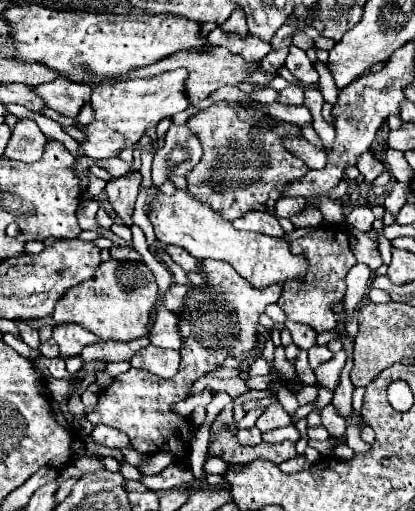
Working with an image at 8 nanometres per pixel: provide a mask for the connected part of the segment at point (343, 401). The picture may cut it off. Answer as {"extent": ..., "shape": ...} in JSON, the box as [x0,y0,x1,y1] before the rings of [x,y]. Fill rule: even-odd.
{"extent":[333,365,353,419],"shape":[[[349,365],[341,371],[339,375],[339,385],[335,389],[335,395],[333,395],[333,405],[339,409],[339,413],[343,413],[343,417],[347,419],[351,415],[351,393],[353,393],[353,383],[349,379]]]}

